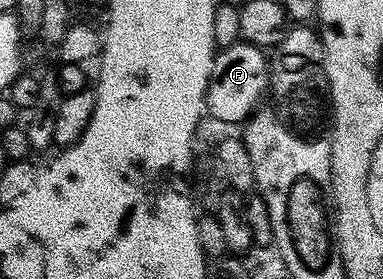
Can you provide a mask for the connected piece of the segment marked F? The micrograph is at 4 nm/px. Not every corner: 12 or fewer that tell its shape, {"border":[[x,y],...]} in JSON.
{"border":[[238,42],[214,55],[208,115],[249,119],[269,87],[266,53]]}

